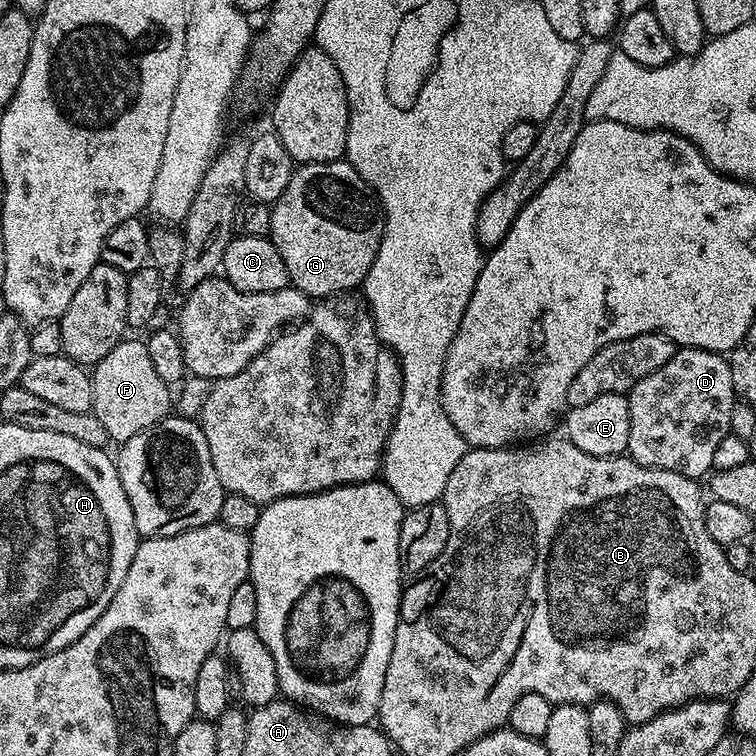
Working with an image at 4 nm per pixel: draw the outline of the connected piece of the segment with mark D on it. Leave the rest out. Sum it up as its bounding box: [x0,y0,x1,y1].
[627,347,738,481]

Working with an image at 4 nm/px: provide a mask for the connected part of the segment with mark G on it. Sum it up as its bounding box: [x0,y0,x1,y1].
[271,159,384,298]

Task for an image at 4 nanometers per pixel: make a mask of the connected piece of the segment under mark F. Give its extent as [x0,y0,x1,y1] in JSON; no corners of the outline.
[90,339,173,442]

